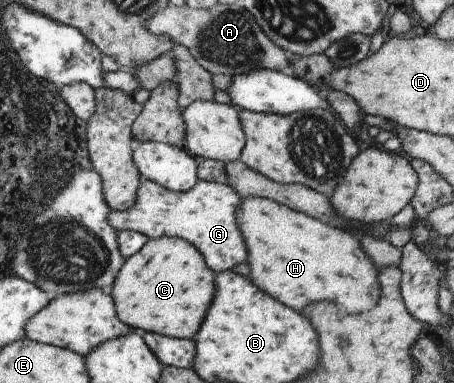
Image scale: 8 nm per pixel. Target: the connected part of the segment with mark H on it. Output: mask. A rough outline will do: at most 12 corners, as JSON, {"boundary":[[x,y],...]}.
{"boundary":[[278,200],[238,210],[252,280],[302,310],[372,310],[360,238]]}

